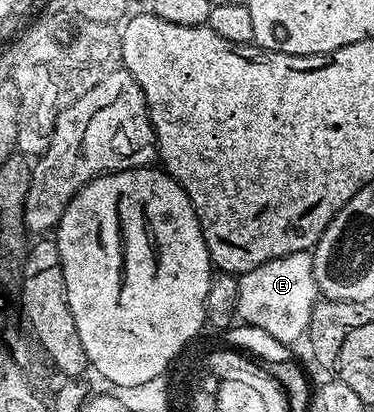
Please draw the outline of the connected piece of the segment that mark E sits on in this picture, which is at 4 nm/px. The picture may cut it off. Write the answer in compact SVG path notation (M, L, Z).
M310 251L276 257L238 276L238 314L243 324L264 329L289 345L307 334L313 307L320 299L314 276L314 256Z

